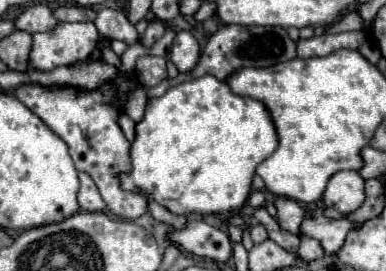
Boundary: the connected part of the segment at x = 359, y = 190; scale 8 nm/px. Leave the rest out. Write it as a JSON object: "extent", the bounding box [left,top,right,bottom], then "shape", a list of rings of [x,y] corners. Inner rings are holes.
{"extent":[323,171,365,215],"shape":[[[339,171],[329,179],[323,195],[325,207],[339,209],[349,215],[365,201],[365,179],[357,171]]]}

